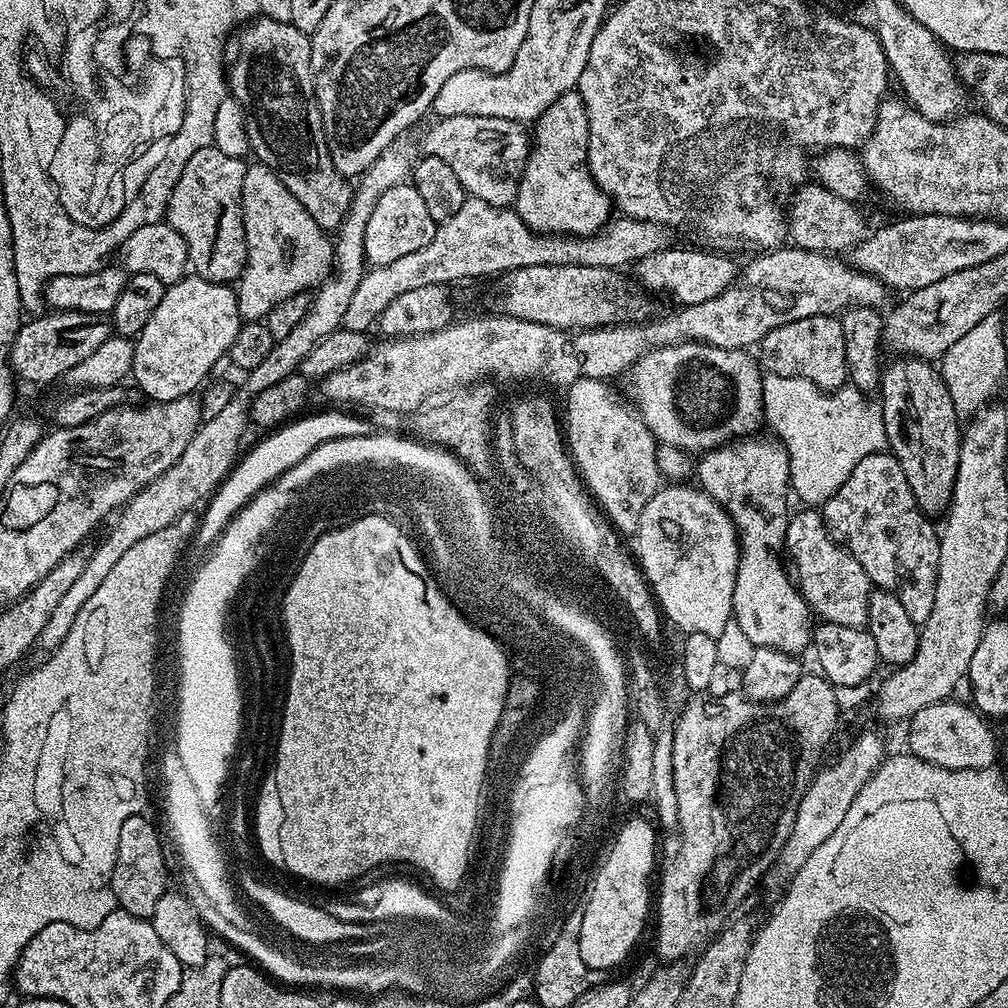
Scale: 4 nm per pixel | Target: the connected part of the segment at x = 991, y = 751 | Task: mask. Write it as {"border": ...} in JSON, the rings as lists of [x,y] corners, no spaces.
{"border":[[[949,698],[914,713],[907,725],[907,728],[909,727],[907,751],[934,766],[950,770],[993,767],[997,763],[996,740],[988,729],[989,721],[977,712],[975,707],[965,704],[959,704],[956,698]]]}

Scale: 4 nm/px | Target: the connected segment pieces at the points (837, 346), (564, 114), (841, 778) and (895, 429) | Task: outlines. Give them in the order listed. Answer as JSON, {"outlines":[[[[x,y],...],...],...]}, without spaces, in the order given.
{"outlines":[[[[815,316],[814,318],[798,318],[798,322],[786,322],[786,326],[778,326],[766,334],[758,345],[759,363],[767,374],[778,374],[786,378],[806,378],[806,382],[814,382],[814,386],[825,390],[843,388],[849,383],[846,366],[846,343],[842,326],[836,316]]],[[[579,91],[562,94],[562,98],[555,100],[541,116],[536,117],[534,127],[536,133],[531,133],[528,161],[524,164],[520,185],[516,191],[515,212],[522,218],[522,222],[535,232],[562,236],[593,236],[598,229],[609,223],[614,205],[588,173],[588,119]]],[[[862,732],[847,746],[836,762],[822,769],[809,781],[796,807],[796,817],[789,837],[776,854],[775,863],[762,877],[762,888],[773,898],[784,895],[796,869],[802,866],[802,862],[806,862],[806,858],[810,858],[810,854],[814,854],[814,850],[818,850],[818,846],[822,846],[822,842],[826,842],[826,838],[830,838],[830,834],[834,834],[834,830],[838,830],[839,823],[846,816],[846,810],[850,808],[850,802],[854,802],[862,786],[880,768],[885,758],[883,740],[874,732]]],[[[896,358],[892,365],[885,367],[878,389],[878,396],[884,399],[884,421],[882,427],[888,440],[888,448],[902,466],[902,474],[906,474],[906,482],[914,494],[916,504],[925,516],[936,518],[936,515],[947,513],[952,502],[952,491],[958,474],[958,458],[960,457],[960,438],[962,420],[958,415],[950,392],[941,374],[929,361],[915,358]]]]}

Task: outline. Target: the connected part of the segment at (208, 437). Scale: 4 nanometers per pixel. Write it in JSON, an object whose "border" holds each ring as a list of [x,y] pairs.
{"border":[[[405,134],[390,142],[390,146],[386,146],[386,150],[382,150],[382,154],[378,154],[375,162],[368,167],[363,176],[359,177],[352,194],[350,210],[334,236],[332,275],[315,289],[306,318],[302,318],[302,322],[294,326],[294,331],[288,337],[278,340],[267,358],[243,377],[244,385],[241,383],[237,387],[230,402],[214,418],[201,423],[194,438],[190,438],[190,446],[182,450],[178,462],[174,462],[170,470],[163,472],[158,479],[150,482],[119,509],[115,517],[116,525],[109,530],[108,537],[100,545],[95,545],[90,562],[86,562],[86,570],[82,570],[80,577],[70,585],[69,590],[66,590],[58,605],[54,606],[54,611],[50,614],[50,619],[42,628],[37,640],[39,647],[42,646],[46,652],[53,652],[65,640],[78,610],[82,610],[82,606],[86,606],[86,598],[90,598],[90,594],[94,594],[94,590],[102,586],[106,574],[114,570],[114,562],[118,556],[126,554],[126,550],[130,550],[134,542],[140,542],[150,534],[171,529],[183,517],[180,516],[183,512],[190,511],[199,500],[207,501],[219,489],[237,463],[236,451],[240,448],[240,439],[243,438],[244,431],[250,428],[252,400],[258,394],[262,394],[262,390],[282,382],[282,378],[297,375],[302,358],[306,358],[306,354],[310,354],[310,350],[314,350],[314,346],[318,346],[322,338],[326,338],[343,325],[346,306],[350,306],[350,298],[354,298],[354,290],[358,290],[358,282],[362,282],[366,271],[364,258],[366,222],[370,222],[370,214],[374,214],[374,206],[378,206],[378,198],[382,198],[386,190],[405,183],[411,177],[418,159],[417,141],[415,144],[410,137],[411,135]]]}

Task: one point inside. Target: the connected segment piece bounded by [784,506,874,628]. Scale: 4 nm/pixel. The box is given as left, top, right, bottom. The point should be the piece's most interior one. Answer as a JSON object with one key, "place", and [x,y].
{"place":[837,590]}

